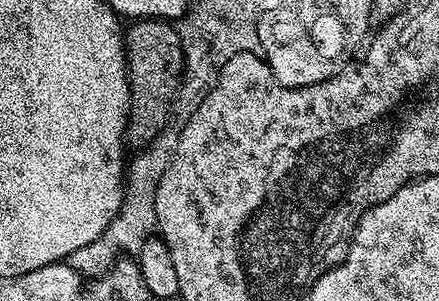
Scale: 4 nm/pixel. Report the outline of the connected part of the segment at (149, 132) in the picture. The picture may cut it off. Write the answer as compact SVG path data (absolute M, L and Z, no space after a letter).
M138 18L133 21L134 24L125 29L124 32L124 43L126 45L126 63L128 65L128 75L130 77L130 119L126 125L126 135L129 143L134 144L150 144L162 131L166 128L166 123L171 123L172 120L172 109L175 100L178 98L178 89L182 87L184 83L184 53L182 50L182 36L171 31L168 20L161 18Z

